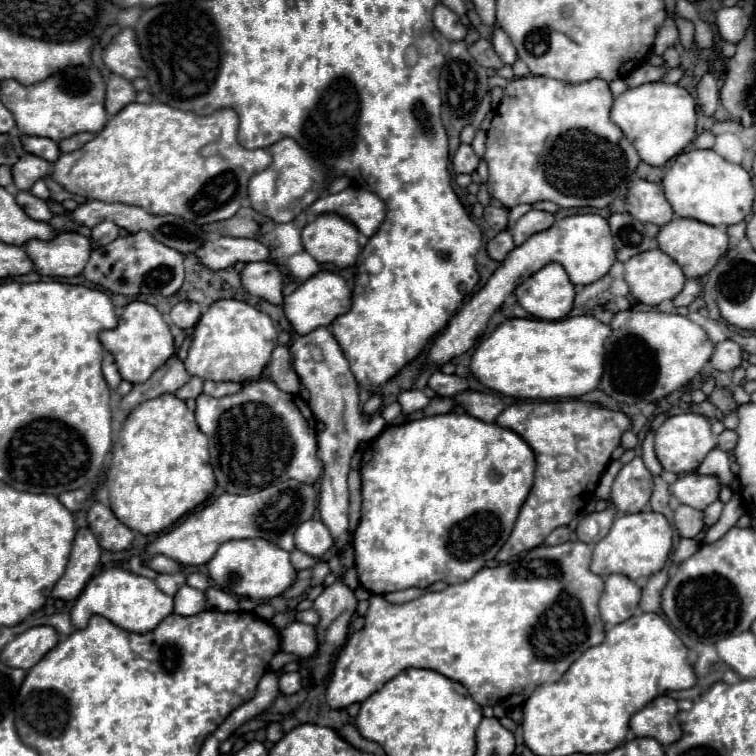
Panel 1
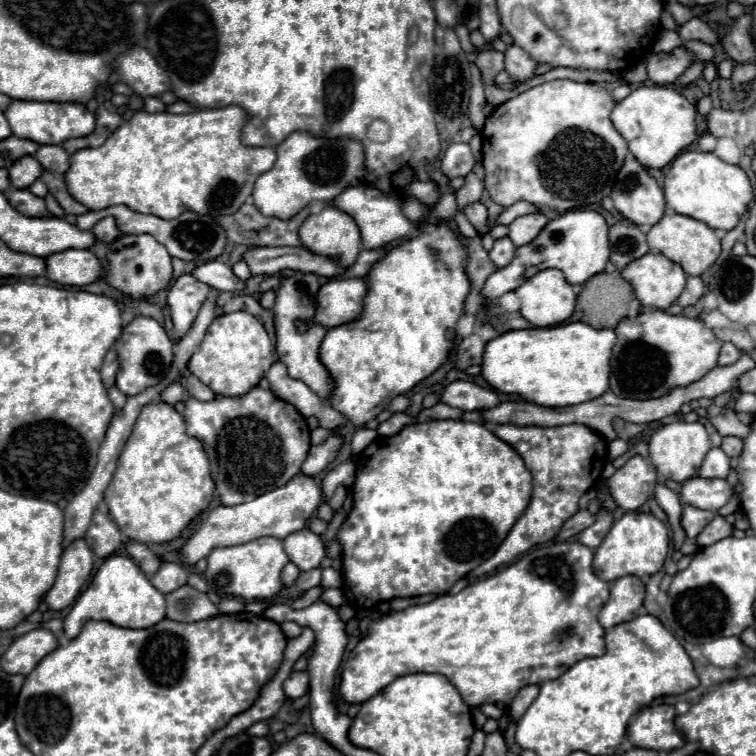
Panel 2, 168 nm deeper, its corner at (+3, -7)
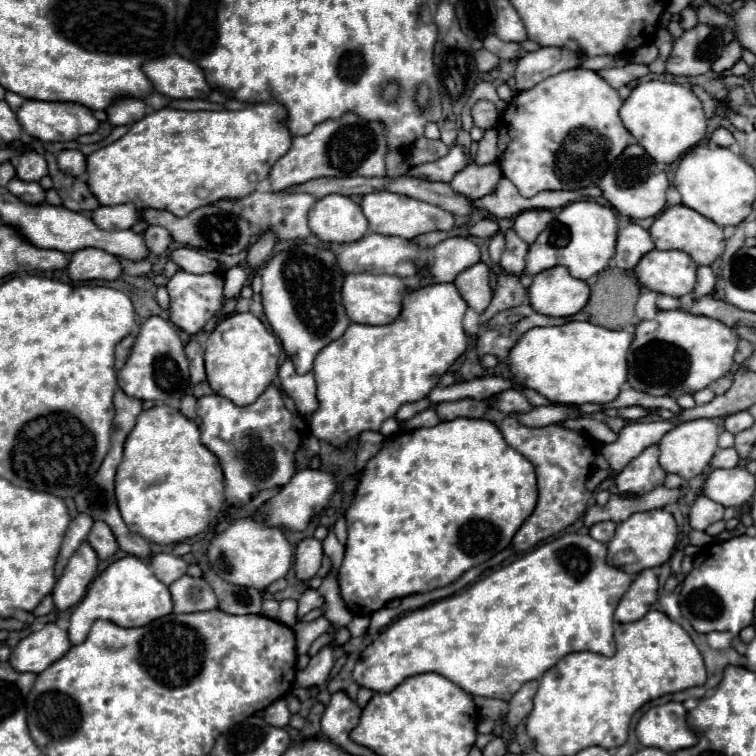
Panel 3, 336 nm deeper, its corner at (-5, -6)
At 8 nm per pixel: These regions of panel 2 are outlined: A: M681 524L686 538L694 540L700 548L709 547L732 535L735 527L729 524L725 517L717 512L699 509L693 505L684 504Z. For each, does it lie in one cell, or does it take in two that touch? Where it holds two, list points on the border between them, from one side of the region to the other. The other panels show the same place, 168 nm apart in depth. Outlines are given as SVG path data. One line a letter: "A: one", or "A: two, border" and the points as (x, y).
A: two, border (716, 513), (704, 527), (694, 540)

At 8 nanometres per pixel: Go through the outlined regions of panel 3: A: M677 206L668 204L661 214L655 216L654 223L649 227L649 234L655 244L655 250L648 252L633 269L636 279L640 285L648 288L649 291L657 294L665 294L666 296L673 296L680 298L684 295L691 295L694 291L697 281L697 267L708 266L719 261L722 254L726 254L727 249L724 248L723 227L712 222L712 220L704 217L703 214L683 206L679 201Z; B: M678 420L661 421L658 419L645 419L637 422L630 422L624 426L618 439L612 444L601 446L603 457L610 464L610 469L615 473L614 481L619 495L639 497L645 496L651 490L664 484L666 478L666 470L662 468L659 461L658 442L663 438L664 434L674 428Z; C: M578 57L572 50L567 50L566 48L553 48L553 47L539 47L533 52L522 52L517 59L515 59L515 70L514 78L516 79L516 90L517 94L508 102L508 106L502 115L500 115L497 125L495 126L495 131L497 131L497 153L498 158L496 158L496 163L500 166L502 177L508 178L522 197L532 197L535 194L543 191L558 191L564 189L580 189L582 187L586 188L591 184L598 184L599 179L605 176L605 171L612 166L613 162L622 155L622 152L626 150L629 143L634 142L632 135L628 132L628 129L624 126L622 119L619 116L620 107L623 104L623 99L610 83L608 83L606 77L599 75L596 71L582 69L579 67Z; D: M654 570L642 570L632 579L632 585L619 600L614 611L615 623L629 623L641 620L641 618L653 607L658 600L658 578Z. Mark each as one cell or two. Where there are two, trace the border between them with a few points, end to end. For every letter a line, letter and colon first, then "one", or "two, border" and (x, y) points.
A: two, border (655, 249), (680, 249), (691, 259), (696, 267)
B: two, border (657, 445), (648, 445), (620, 471), (615, 473)
C: two, border (578, 67), (572, 67), (554, 75), (549, 75), (531, 87), (518, 92)
D: one

